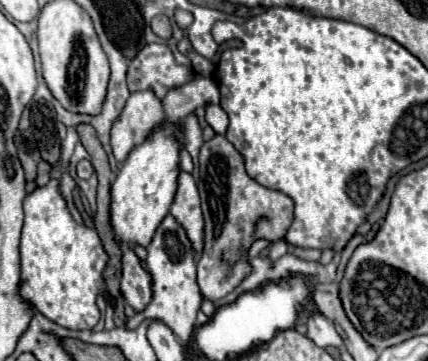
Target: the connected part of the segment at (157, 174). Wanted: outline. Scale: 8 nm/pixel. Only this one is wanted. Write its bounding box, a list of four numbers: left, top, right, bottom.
[111,124,179,248]

